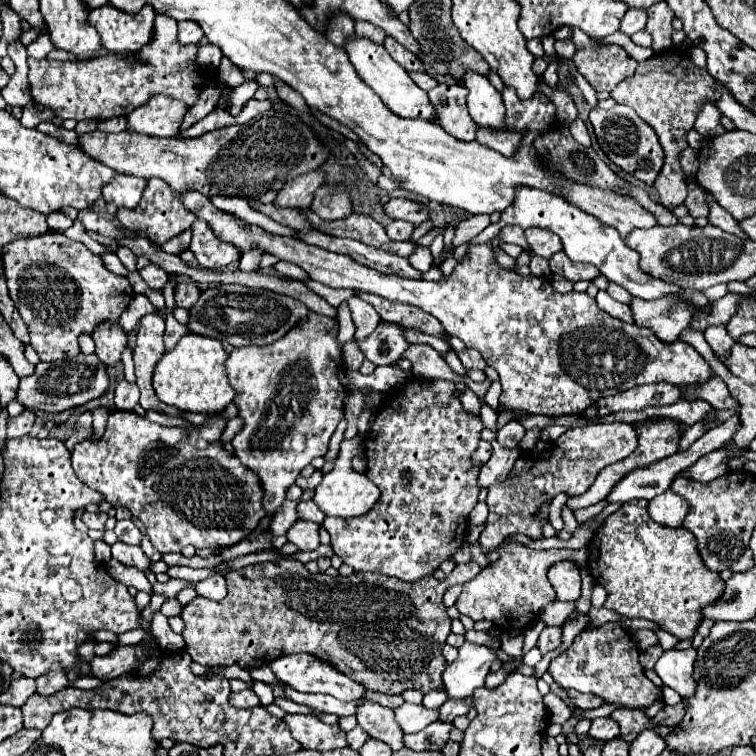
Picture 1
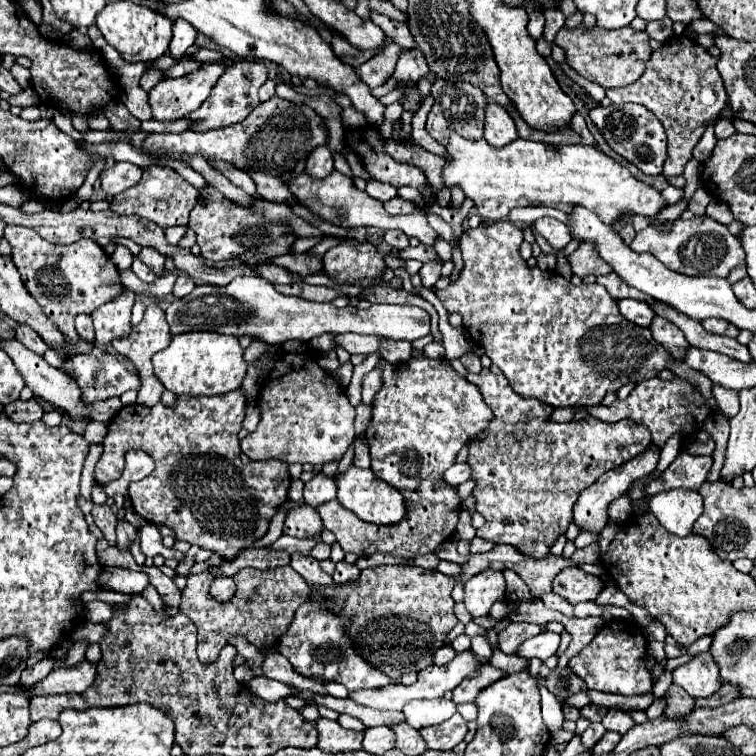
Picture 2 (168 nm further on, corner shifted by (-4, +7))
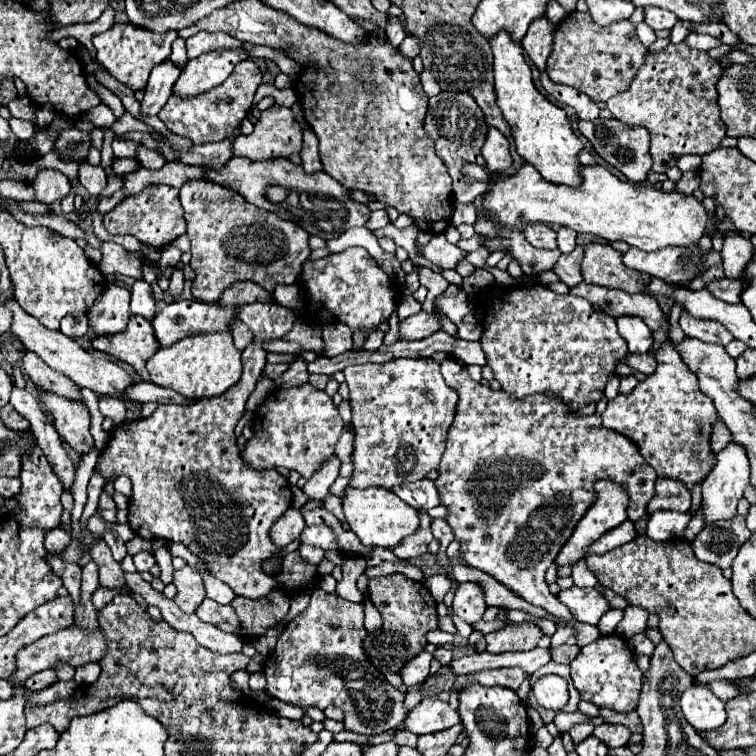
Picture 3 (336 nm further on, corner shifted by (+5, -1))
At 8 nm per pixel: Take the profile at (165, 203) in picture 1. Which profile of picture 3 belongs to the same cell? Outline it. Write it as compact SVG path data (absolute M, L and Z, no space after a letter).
M150 185L138 195L126 197L114 211L104 215L104 227L110 235L134 235L140 243L162 249L176 237L186 233L186 221L182 205L178 201L178 189L168 185Z

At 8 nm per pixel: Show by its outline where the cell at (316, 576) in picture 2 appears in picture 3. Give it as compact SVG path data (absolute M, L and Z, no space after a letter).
M316 587L310 593L308 609L286 625L286 631L278 637L276 649L268 655L264 663L266 693L300 709L308 709L314 705L323 711L326 707L334 705L344 711L344 729L352 733L376 735L394 729L408 717L410 709L404 707L404 693L398 691L392 683L388 683L386 677L378 669L374 669L374 665L368 661L362 647L364 639L366 639L364 605L350 603L334 593L330 595L324 593L320 587Z

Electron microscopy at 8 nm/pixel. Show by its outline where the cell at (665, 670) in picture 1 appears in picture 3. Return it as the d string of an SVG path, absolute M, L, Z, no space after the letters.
M692 685L680 699L686 721L698 731L714 731L726 721L724 701L720 701L708 687Z

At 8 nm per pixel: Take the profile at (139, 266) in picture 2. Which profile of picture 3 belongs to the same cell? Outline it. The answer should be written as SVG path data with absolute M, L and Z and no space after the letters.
M138 279L132 287L132 303L130 309L134 315L142 315L144 319L152 321L156 315L156 301L152 299L152 289L146 281Z

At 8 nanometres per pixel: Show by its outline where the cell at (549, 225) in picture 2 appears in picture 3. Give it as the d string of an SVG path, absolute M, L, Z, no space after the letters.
M534 223L524 229L524 237L538 249L556 249L556 231L544 223Z

